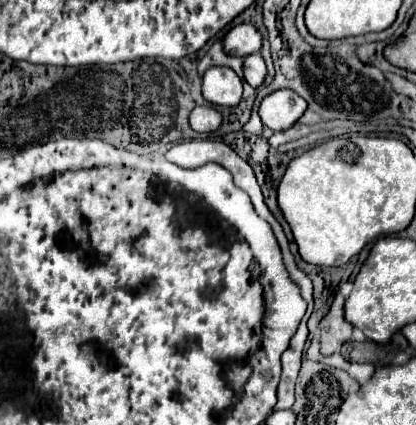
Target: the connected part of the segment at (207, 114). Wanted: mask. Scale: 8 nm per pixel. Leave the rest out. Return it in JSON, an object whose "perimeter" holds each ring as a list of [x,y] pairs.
{"perimeter":[[[195,107],[189,115],[189,125],[197,133],[211,133],[219,129],[221,115],[213,107]]]}

